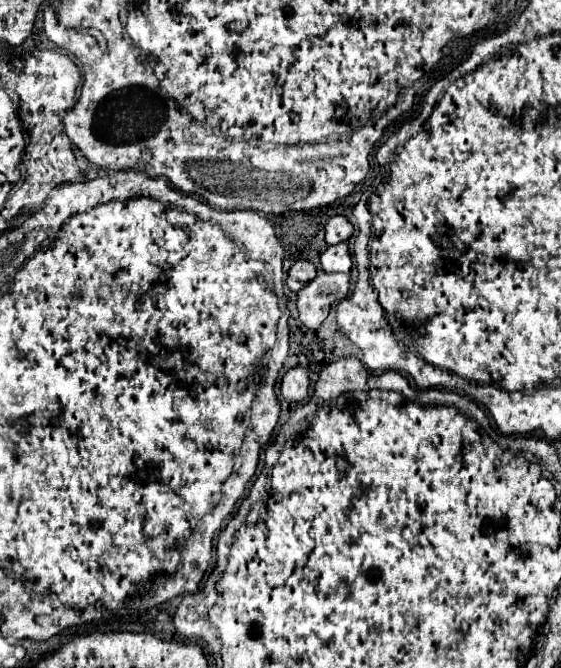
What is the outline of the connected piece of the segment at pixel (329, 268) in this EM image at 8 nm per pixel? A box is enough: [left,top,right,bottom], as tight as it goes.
[321,243,351,273]

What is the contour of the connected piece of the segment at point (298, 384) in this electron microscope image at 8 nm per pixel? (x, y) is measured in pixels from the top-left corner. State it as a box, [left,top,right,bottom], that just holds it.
[281,367,309,401]

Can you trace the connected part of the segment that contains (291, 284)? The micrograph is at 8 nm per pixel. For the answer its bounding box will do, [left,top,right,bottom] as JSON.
[287,261,317,291]

